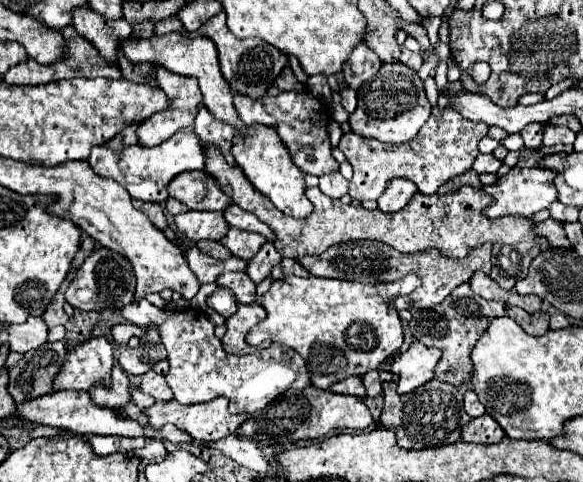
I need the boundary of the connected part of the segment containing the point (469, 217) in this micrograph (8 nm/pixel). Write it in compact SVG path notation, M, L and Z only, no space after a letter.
M217 145L205 147L205 171L219 183L221 191L231 197L239 207L245 211L251 211L269 225L269 229L275 233L273 245L283 257L297 259L301 255L317 255L331 247L333 243L341 241L351 241L351 239L373 239L373 241L383 241L391 245L393 249L401 253L417 253L417 251L427 251L427 249L437 249L443 255L451 257L465 257L479 245L491 241L493 243L493 269L491 269L491 279L499 283L501 289L511 291L515 287L517 279L523 279L527 275L529 263L547 249L545 239L533 239L531 227L533 221L527 217L519 215L505 215L497 219L485 217L481 211L485 205L491 203L491 195L487 195L483 189L477 187L461 187L461 191L453 191L447 195L423 195L415 193L413 199L395 213L383 213L379 209L363 209L355 205L345 205L339 199L329 199L319 191L319 187L307 187L307 197L313 203L313 213L305 219L295 219L289 215L283 215L261 195L253 185L249 185L249 179L241 173L241 167L229 165Z

